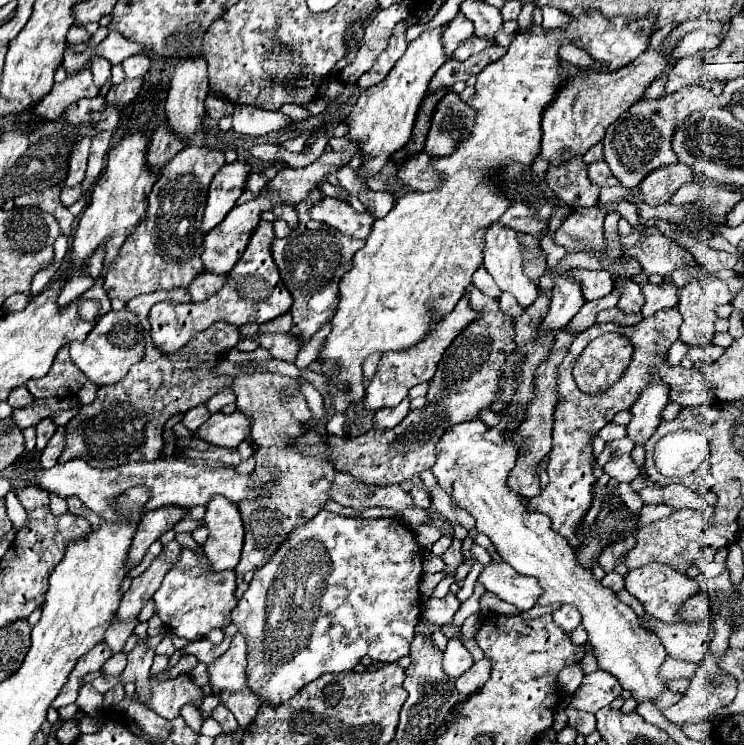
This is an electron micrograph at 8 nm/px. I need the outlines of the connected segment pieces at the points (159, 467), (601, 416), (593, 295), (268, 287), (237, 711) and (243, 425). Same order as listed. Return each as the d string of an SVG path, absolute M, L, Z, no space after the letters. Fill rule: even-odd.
M71 459L65 463L57 463L51 469L27 469L21 479L29 485L37 485L47 493L55 493L63 499L79 497L89 509L93 509L99 517L117 521L117 513L111 507L111 501L131 487L143 485L151 491L151 499L145 505L145 511L163 507L163 505L179 505L179 507L195 507L207 505L213 495L223 495L233 503L241 503L245 497L263 495L271 491L271 483L261 489L251 489L249 479L251 475L239 475L233 467L207 467L207 465L191 465L183 459L157 459L157 463L125 463L113 469L95 469L83 459Z
M665 309L657 311L657 315L643 319L637 325L631 327L621 327L617 323L595 323L577 339L571 343L565 359L559 365L559 381L557 381L557 405L555 405L555 421L553 421L553 451L549 453L549 485L541 491L537 499L529 501L531 511L541 511L551 519L551 527L555 533L563 535L571 547L577 547L577 535L575 529L579 521L585 517L585 513L591 507L593 501L593 437L613 421L613 417L623 411L631 409L635 401L639 399L641 391L653 381L661 379L669 387L669 401L680 406L698 406L703 403L715 403L714 393L705 387L705 377L697 369L685 369L685 367L671 367L667 363L667 351L671 343L679 337L679 325L681 325L681 315L677 309ZM613 331L613 333L623 333L631 339L635 345L633 353L633 363L629 365L629 371L625 373L625 379L621 383L615 383L601 399L593 399L593 395L585 395L577 391L577 385L573 383L573 363L581 355L581 351L599 335Z
M573 269L567 271L567 277L573 277L583 287L583 295L587 301L601 299L613 291L613 277L607 271L589 271L589 269Z
M261 221L261 227L257 227L257 231L253 233L253 239L249 241L249 247L245 249L245 255L239 259L237 267L233 267L233 271L229 273L229 281L225 283L225 287L221 287L221 291L217 291L217 295L211 295L209 299L195 303L195 305L173 303L173 301L157 303L149 315L151 337L155 345L161 347L163 351L173 353L181 345L185 345L193 335L207 329L215 321L225 321L235 327L241 327L247 323L261 325L279 315L289 313L293 299L287 287L283 285L279 277L279 269L273 261L273 253L271 253L273 239L275 239L273 225L269 221Z
M235 633L229 651L223 653L219 659L215 659L215 663L211 663L207 667L209 683L213 687L213 693L221 699L223 705L227 705L227 709L235 715L239 727L243 727L243 729L247 729L253 723L253 719L255 719L255 715L257 715L257 711L261 707L261 699L247 685L245 669L247 669L247 645L245 645L245 639L243 639L241 633Z
M219 411L213 413L211 419L207 419L197 429L197 435L199 439L219 447L237 447L241 441L249 437L249 427L251 427L251 419L245 413L235 411L231 415L223 415Z

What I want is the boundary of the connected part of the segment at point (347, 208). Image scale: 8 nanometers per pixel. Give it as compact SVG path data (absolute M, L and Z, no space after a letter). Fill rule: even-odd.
M323 197L309 209L309 215L313 221L325 223L339 233L357 239L365 239L373 225L373 215L369 215L367 211L357 213L351 205L341 203L335 197Z

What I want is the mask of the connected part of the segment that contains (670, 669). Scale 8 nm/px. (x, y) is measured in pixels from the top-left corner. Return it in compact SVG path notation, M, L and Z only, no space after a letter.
M665 657L665 661L659 667L659 677L669 683L673 679L693 679L697 669L697 663L687 663L687 661L679 661L673 657Z

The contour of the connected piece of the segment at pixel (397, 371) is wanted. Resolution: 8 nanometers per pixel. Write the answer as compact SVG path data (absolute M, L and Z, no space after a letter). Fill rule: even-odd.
M465 295L449 315L445 315L443 319L433 319L431 331L429 331L429 335L425 335L425 339L421 339L421 343L417 343L417 345L413 345L409 349L403 349L403 351L387 351L387 353L383 353L381 361L377 365L377 371L375 371L369 387L365 389L365 409L379 411L383 407L397 407L407 397L407 391L411 387L433 379L435 369L437 369L445 349L475 319L477 319L477 311L473 311L469 307L469 297Z

